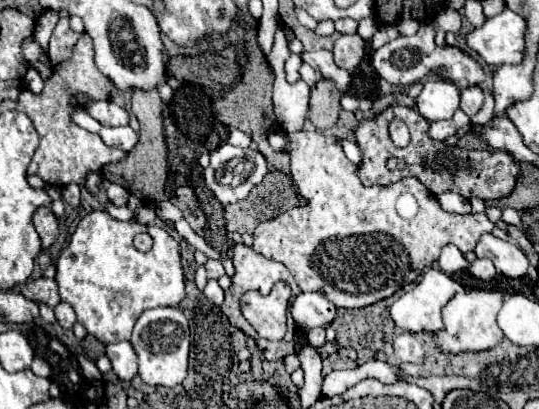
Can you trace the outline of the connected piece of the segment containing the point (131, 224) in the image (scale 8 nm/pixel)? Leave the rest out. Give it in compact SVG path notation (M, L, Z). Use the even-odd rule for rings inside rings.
M91 211L79 221L69 247L59 255L55 281L59 285L61 299L75 309L77 321L87 329L89 335L97 337L103 343L131 339L131 329L143 311L167 305L177 307L185 297L185 277L181 267L179 243L157 225L141 225L135 217L129 221L119 221L107 211ZM141 231L147 231L153 237L153 247L147 253L139 253L133 247L133 237Z

